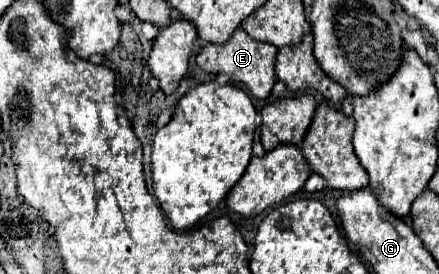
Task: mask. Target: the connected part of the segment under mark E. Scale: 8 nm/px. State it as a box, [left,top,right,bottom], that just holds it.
[196,28,278,98]

